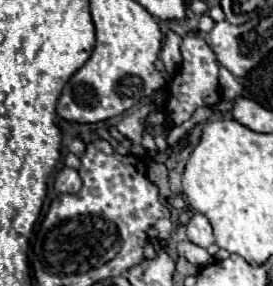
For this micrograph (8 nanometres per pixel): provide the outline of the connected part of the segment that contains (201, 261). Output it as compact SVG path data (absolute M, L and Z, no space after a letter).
M189 240L179 242L177 250L179 250L179 254L181 254L181 256L185 256L191 264L197 264L197 266L207 266L207 264L215 262L215 258L207 254L207 250L203 250L201 246L197 246L197 244L189 242Z

